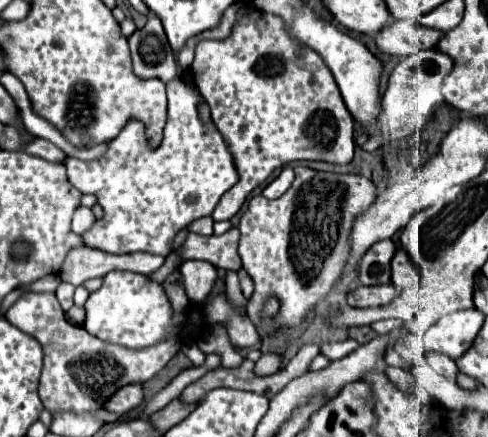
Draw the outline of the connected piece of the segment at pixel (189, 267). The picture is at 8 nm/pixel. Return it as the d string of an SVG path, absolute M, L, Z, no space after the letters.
M184 261L180 265L180 273L188 299L194 301L194 305L202 305L202 301L206 301L206 297L210 295L214 281L218 279L216 267L208 261Z

